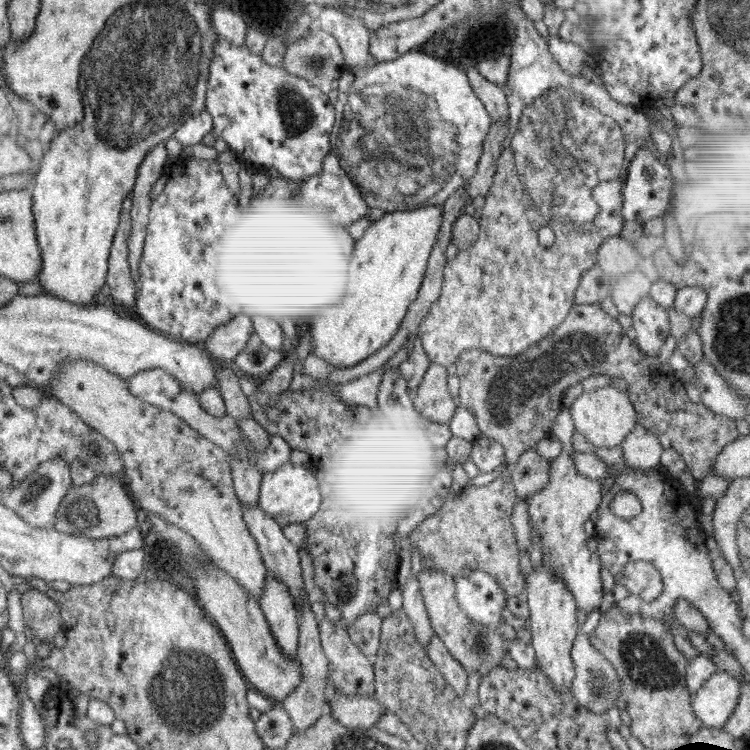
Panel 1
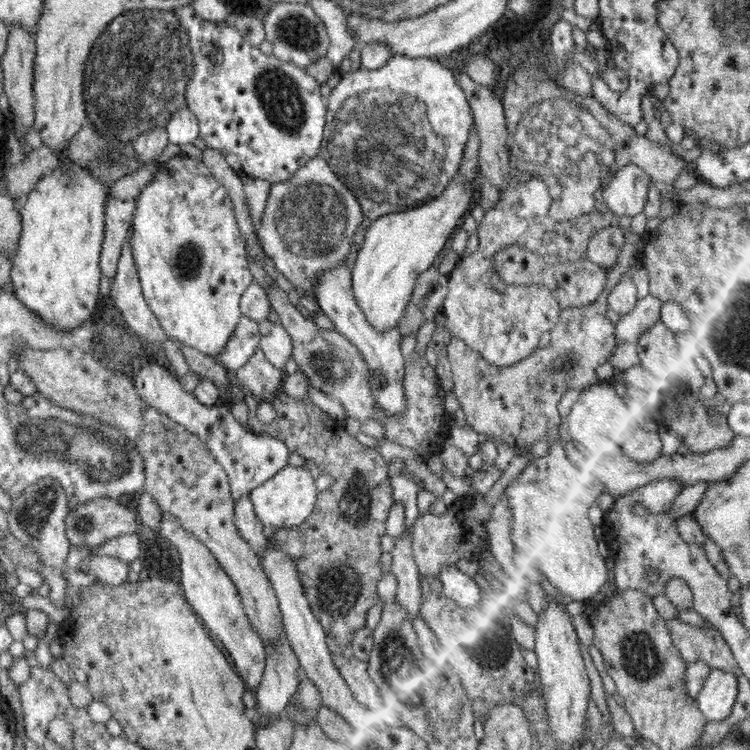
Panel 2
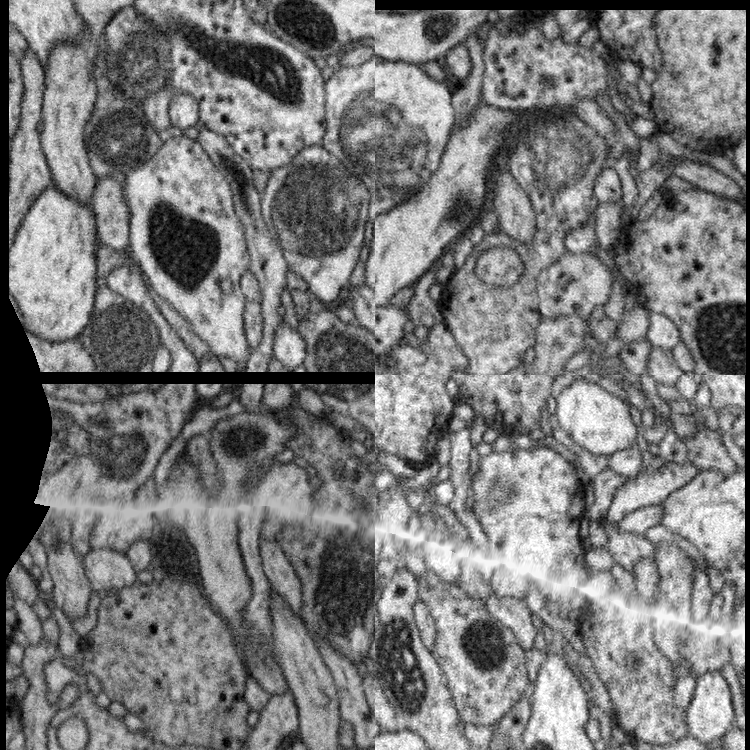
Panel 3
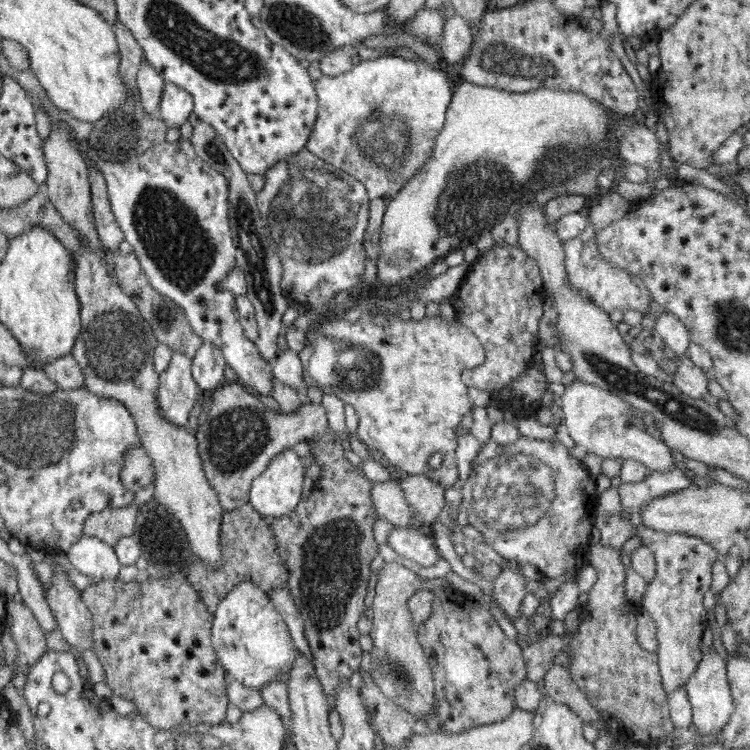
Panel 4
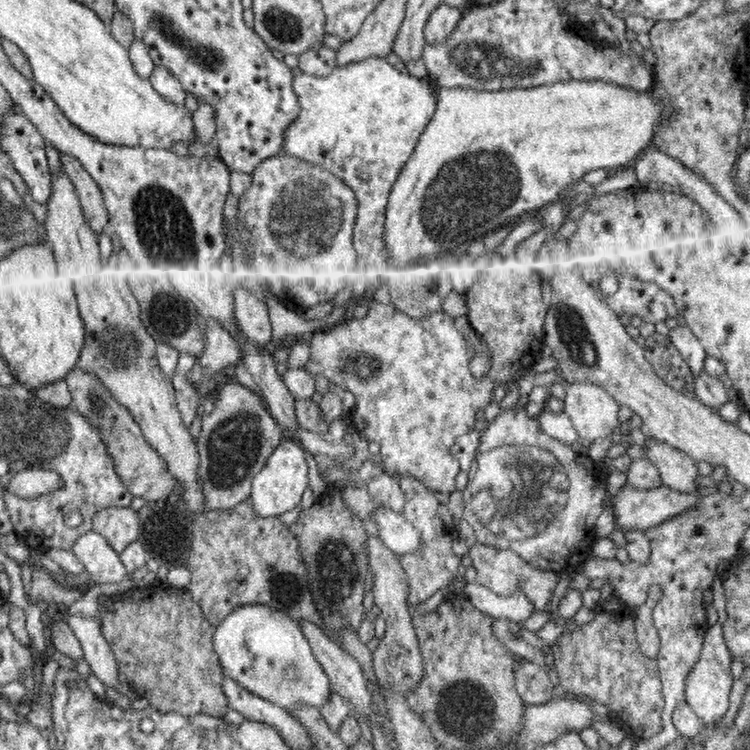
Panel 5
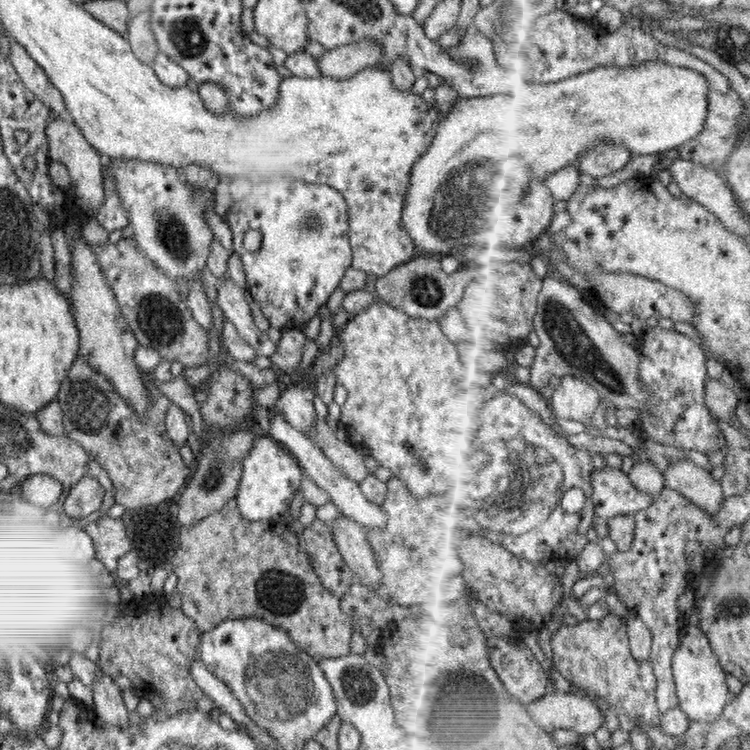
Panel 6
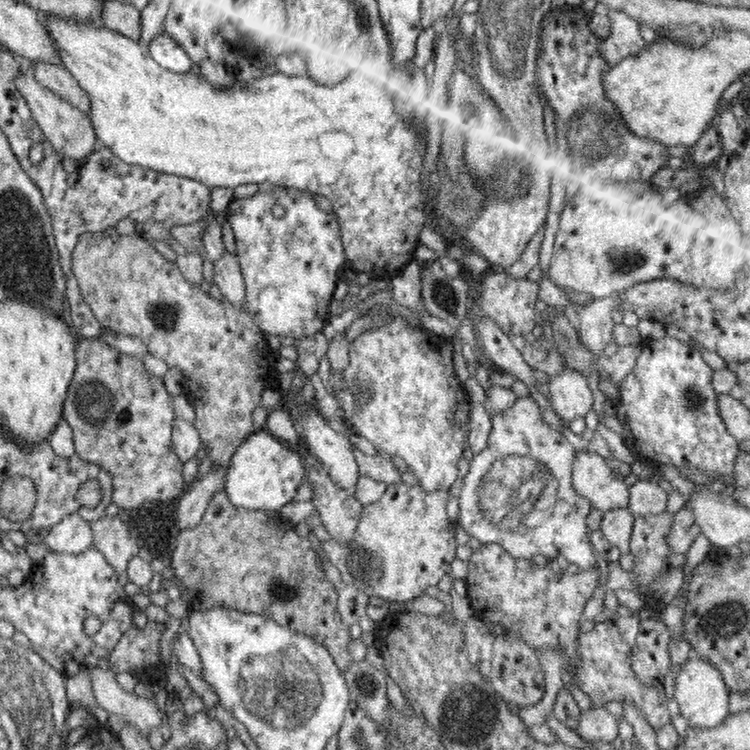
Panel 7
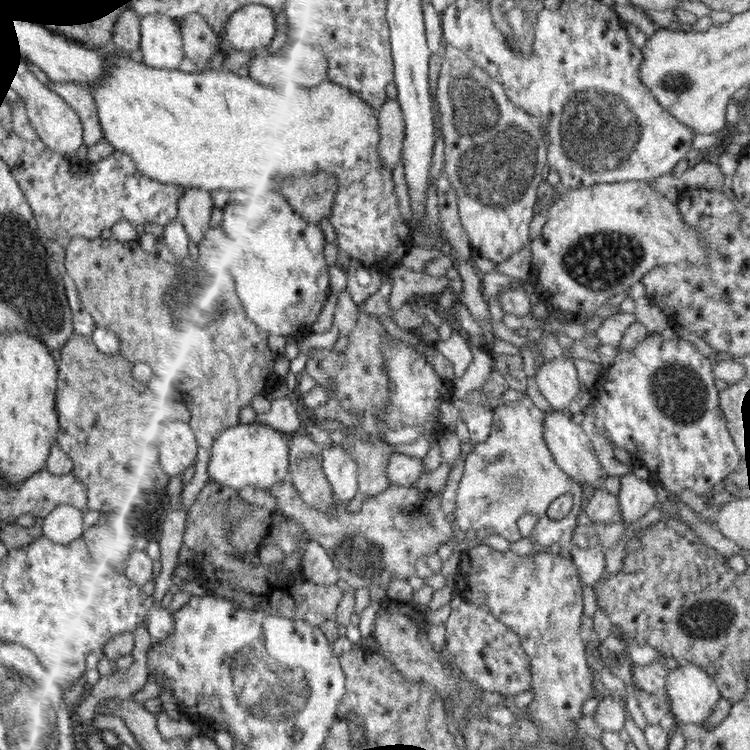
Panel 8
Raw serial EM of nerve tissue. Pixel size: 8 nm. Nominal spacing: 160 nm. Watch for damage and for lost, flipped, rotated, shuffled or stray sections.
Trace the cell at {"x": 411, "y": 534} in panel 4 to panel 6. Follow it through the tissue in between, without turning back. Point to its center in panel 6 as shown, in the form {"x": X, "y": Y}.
{"x": 346, "y": 494}

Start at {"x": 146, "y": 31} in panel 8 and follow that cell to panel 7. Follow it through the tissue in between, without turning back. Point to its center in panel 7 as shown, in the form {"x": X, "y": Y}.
{"x": 165, "y": 49}

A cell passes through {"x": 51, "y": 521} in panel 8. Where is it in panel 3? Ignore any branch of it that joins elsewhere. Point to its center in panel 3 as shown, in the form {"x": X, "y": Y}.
{"x": 109, "y": 571}

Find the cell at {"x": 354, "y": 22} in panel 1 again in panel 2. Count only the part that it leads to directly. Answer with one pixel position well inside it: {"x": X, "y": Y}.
{"x": 342, "y": 42}

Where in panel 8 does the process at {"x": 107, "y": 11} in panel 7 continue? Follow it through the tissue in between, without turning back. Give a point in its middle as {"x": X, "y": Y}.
{"x": 127, "y": 37}

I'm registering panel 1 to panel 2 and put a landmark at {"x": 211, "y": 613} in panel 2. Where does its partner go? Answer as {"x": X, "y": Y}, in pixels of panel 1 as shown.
{"x": 215, "y": 608}

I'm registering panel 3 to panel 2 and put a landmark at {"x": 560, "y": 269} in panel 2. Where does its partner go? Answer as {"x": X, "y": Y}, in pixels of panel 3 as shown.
{"x": 555, "y": 273}

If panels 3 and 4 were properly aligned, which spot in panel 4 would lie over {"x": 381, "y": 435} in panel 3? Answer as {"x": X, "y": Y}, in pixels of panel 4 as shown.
{"x": 391, "y": 437}

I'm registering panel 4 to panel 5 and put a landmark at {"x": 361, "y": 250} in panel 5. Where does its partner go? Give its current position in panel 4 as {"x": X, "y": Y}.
{"x": 368, "y": 249}

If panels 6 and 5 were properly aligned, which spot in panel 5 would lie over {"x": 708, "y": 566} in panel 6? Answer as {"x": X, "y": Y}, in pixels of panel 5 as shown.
{"x": 714, "y": 570}

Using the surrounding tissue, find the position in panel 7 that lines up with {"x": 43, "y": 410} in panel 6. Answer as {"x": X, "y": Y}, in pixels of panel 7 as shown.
{"x": 49, "y": 407}

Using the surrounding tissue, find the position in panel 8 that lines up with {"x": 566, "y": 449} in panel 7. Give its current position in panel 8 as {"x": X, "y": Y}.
{"x": 563, "y": 441}

